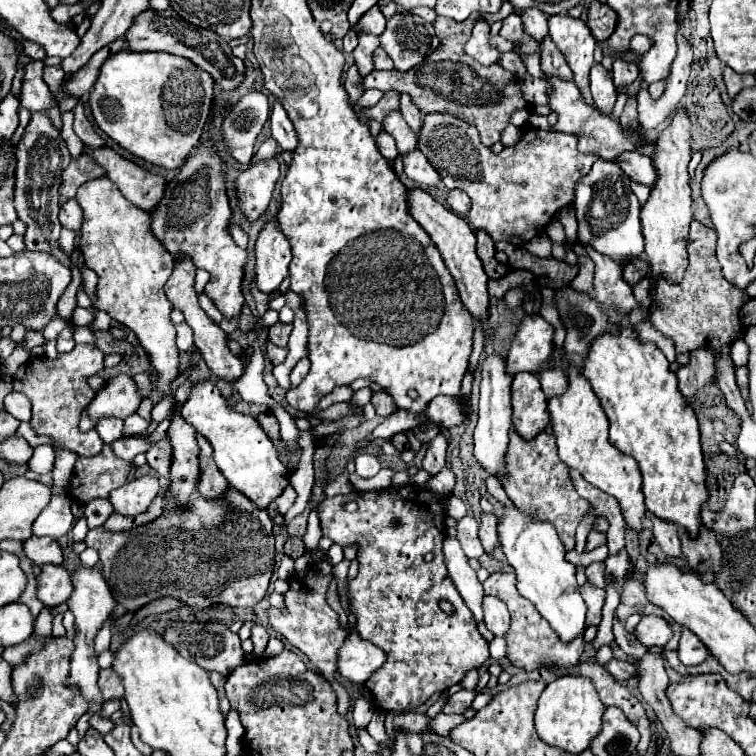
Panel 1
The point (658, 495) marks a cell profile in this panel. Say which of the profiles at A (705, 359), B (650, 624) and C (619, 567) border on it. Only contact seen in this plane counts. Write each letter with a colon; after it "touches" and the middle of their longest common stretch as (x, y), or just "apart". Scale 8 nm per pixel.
A: touches (678, 388)
B: apart
C: apart

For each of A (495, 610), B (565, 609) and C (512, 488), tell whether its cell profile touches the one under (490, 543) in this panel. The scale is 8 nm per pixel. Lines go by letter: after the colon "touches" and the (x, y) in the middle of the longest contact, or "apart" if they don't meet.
A: apart
B: touches (498, 533)
C: apart

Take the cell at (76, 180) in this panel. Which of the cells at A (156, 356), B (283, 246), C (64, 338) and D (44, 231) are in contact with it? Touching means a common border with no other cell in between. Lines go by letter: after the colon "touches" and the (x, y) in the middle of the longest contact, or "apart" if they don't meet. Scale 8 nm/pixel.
A: touches (85, 182)
B: apart
C: apart
D: touches (61, 175)

